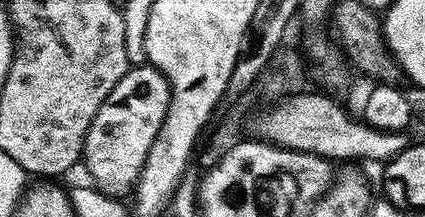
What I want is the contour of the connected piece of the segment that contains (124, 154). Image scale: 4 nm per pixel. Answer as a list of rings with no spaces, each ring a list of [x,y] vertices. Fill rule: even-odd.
[[[144,63],[130,68],[129,72],[115,83],[109,92],[109,98],[102,104],[101,110],[94,115],[89,129],[85,132],[85,148],[83,150],[83,165],[89,168],[89,173],[94,177],[96,188],[106,194],[125,193],[134,188],[141,176],[141,171],[148,157],[149,148],[157,133],[161,131],[161,124],[169,113],[171,90],[168,79],[154,66]]]

